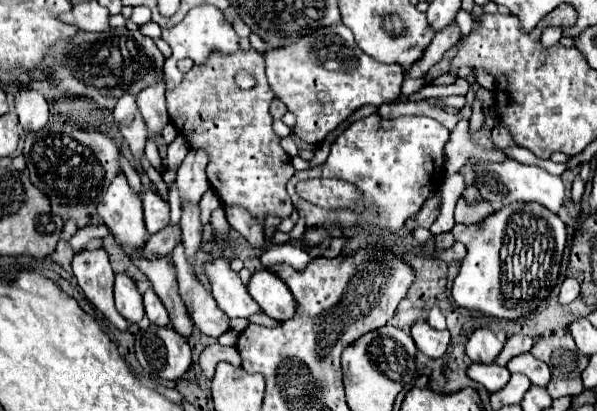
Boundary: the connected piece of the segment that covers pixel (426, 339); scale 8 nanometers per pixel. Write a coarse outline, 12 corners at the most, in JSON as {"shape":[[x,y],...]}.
{"shape":[[425,321],[411,327],[417,349],[431,359],[443,357],[449,331]]}

